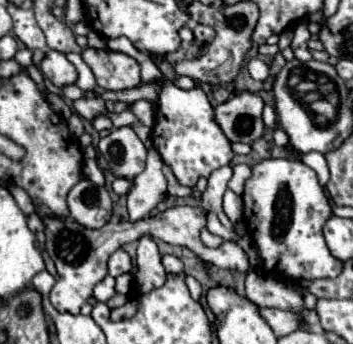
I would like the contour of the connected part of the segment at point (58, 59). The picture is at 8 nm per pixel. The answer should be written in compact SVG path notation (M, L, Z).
M47 50L45 52L45 58L41 60L39 64L41 72L57 86L61 88L63 84L71 84L77 80L77 72L75 72L75 66L65 58L63 52L57 52L57 50Z

